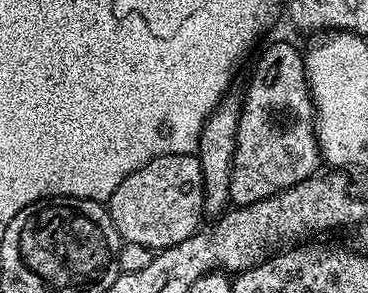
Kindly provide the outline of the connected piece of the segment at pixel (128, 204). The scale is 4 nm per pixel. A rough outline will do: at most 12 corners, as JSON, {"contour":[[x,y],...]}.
{"contour":[[198,155],[153,158],[109,211],[128,244],[162,250],[200,231]]}

